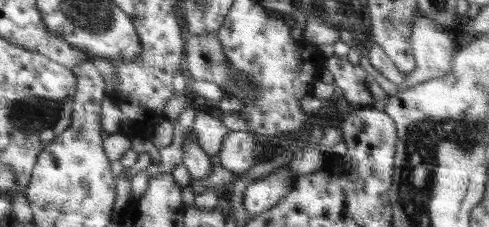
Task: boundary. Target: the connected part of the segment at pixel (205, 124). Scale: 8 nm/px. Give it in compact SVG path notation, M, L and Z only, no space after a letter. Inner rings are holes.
M200 102L195 104L195 114L194 131L198 139L197 144L206 154L216 155L221 150L224 136L230 134L230 129L206 112Z

